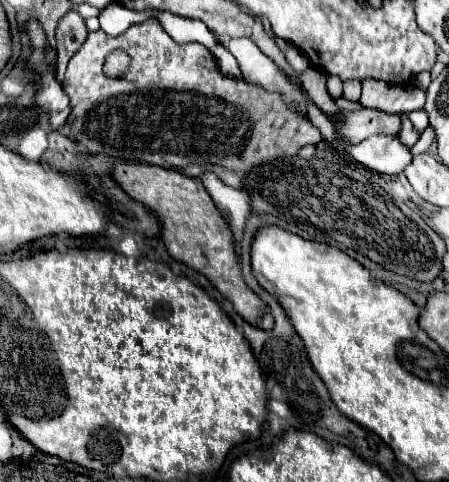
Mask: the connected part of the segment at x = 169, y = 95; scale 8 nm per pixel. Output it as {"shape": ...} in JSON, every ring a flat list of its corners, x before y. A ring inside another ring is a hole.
{"shape":[[154,20,134,24,120,36,108,36,104,30,90,32,82,48,72,56,62,88,72,104,70,136,82,142,88,152,178,170,190,178,212,172,232,188,240,188,244,174,254,166,280,156,296,156,302,146,322,140,318,128,290,110,278,94,270,94,250,82,222,76,206,46,196,42,176,44],[114,50,130,54,130,76,108,78,104,74,104,60]]}

